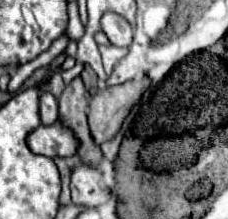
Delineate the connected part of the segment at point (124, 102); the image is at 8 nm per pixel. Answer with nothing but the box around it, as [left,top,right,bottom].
[89,77,151,143]

